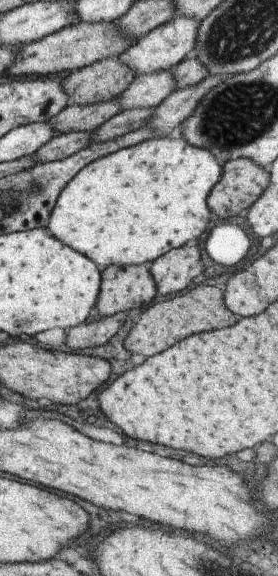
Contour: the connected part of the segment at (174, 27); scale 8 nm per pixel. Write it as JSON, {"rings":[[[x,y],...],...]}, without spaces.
{"rings":[[[174,16],[171,20],[160,24],[141,38],[134,40],[123,52],[117,55],[117,60],[128,66],[135,76],[171,70],[193,48],[198,24],[196,20]]]}

